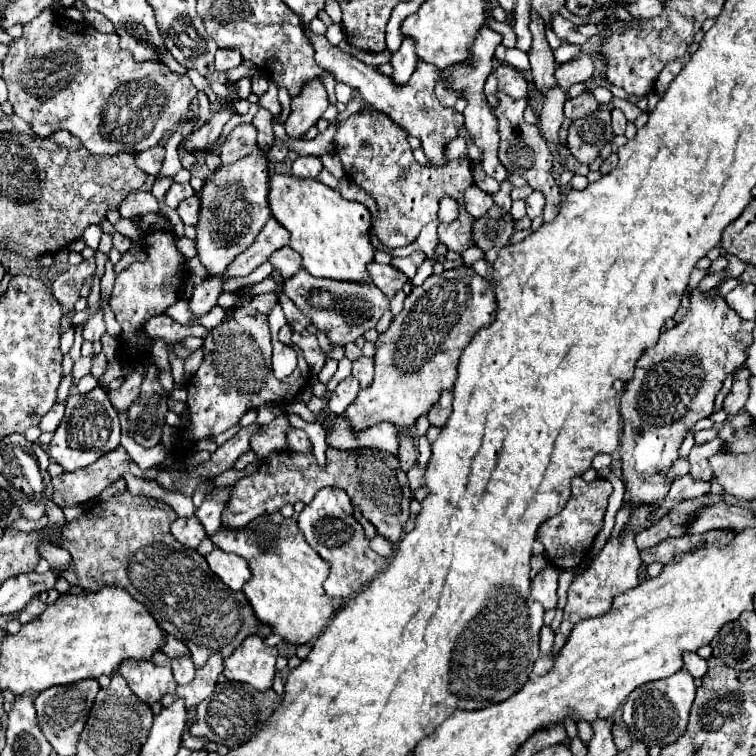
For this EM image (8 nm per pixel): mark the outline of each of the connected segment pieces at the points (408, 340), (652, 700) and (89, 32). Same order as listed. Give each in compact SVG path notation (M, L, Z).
M462 265L428 277L420 287L412 287L404 309L392 319L388 331L376 339L376 373L372 385L360 389L356 401L344 411L344 417L356 431L382 421L396 425L400 431L414 427L418 417L432 409L444 389L454 389L456 367L464 347L494 317L494 289L472 267Z
M680 669L676 675L668 679L650 681L634 689L622 707L624 723L630 729L630 735L634 737L634 741L644 743L646 747L664 749L668 743L674 743L680 735L684 735L694 697L696 697L694 679L692 675L688 675L686 669Z
M50 9L24 25L24 35L10 43L2 77L8 85L8 101L14 113L30 123L38 137L48 137L52 131L66 129L94 155L114 155L120 151L134 155L164 143L170 131L188 121L190 101L198 93L188 75L178 75L164 63L136 63L128 51L120 49L116 33L98 33L90 23L56 17Z

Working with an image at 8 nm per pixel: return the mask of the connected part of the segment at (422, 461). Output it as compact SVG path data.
M422 435L422 437L418 439L418 465L420 465L422 469L428 465L430 455L432 455L432 445L430 445L430 441L426 439L426 435Z

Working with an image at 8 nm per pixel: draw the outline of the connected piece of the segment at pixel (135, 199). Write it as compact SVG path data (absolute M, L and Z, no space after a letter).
M136 191L132 195L128 195L122 203L120 203L120 215L126 219L134 219L134 217L142 217L146 213L158 213L158 199L152 193L144 193L144 191Z

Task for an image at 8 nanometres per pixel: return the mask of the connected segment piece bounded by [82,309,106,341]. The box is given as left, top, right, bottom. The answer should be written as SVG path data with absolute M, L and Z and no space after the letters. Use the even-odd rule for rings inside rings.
M102 309L86 323L86 327L84 327L84 339L86 341L98 341L102 335L104 335L104 331L106 331L106 327L104 327L104 319L102 319Z

